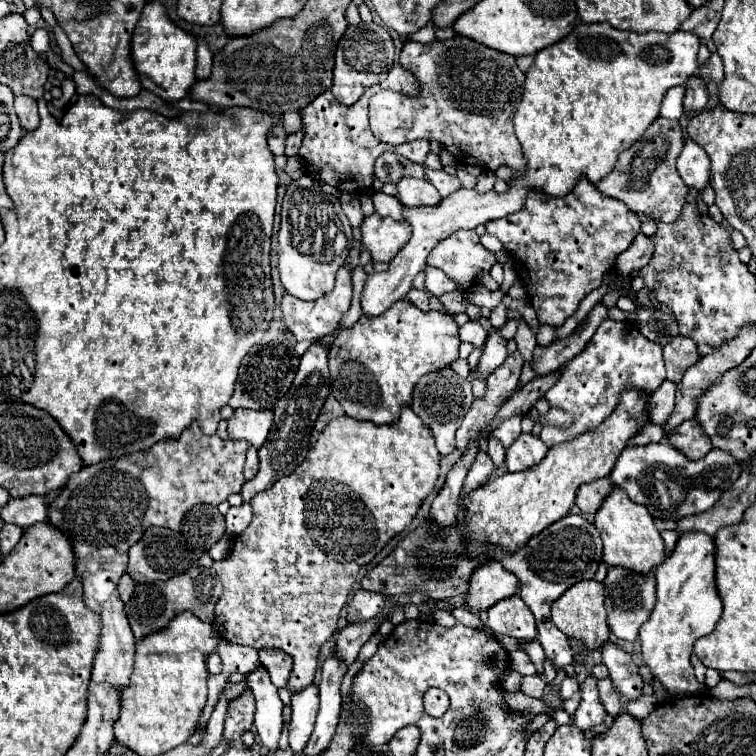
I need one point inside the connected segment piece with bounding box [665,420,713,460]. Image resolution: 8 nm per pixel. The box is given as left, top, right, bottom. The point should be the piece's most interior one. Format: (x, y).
(689, 437)

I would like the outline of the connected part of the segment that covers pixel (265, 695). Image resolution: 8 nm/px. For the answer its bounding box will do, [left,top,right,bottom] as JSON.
[231,668,283,752]

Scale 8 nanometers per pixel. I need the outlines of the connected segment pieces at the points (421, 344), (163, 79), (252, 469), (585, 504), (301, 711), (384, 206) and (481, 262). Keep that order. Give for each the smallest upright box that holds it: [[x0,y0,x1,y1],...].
[[329,300,459,424],[131,2,197,102],[243,448,259,480],[575,478,615,514],[289,684,319,754],[373,192,403,220],[427,230,495,292]]

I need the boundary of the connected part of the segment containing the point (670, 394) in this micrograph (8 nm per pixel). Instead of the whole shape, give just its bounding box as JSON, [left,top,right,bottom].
[649,380,677,424]

